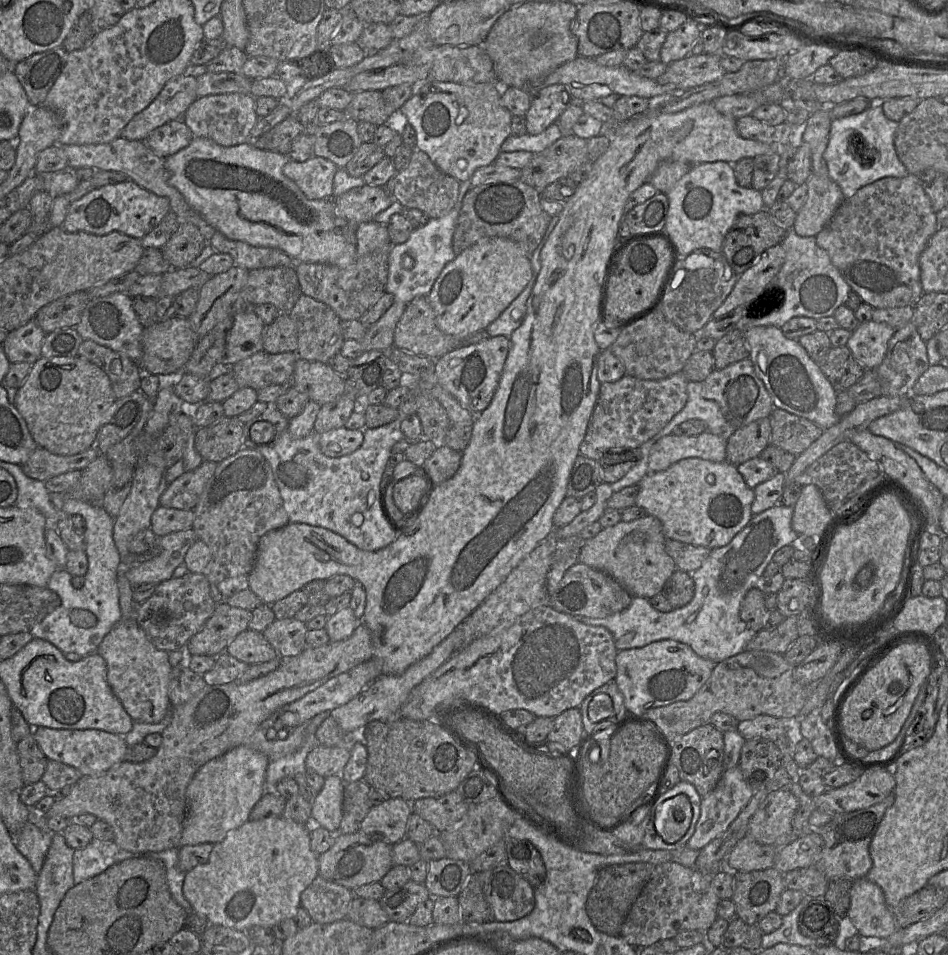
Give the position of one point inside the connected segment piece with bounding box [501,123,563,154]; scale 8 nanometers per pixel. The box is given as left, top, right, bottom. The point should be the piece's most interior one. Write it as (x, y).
(535, 144)

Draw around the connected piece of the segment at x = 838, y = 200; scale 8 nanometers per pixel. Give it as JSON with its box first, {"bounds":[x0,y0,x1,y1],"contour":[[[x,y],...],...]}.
{"bounds":[792,173,845,237],"contour":[[[814,173],[805,185],[808,190],[807,200],[797,213],[792,229],[801,237],[815,237],[831,221],[845,197],[835,181]]]}

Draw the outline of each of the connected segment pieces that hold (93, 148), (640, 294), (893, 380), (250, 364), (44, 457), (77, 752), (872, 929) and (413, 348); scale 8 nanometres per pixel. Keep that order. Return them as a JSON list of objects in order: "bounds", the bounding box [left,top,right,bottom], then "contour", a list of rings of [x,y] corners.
[{"bounds":[61,137,197,219],"contour":[[[119,137],[108,143],[85,145],[61,145],[68,159],[68,169],[77,170],[90,167],[95,170],[107,170],[124,173],[129,180],[153,192],[158,196],[169,199],[171,211],[179,219],[185,219],[192,213],[197,213],[185,200],[183,195],[169,182],[169,173],[165,166],[165,158],[156,155],[143,141],[128,140]]]},{"bounds":[603,238,676,319],"contour":[[[669,238],[641,239],[630,243],[619,257],[615,268],[610,268],[604,285],[603,311],[612,319],[625,319],[646,313],[654,306],[669,267],[676,254],[674,243]]]},{"bounds":[875,322,930,397],"contour":[[[910,322],[906,326],[902,327],[901,329],[898,329],[895,331],[894,335],[888,342],[888,347],[887,347],[887,352],[886,356],[883,360],[883,362],[878,366],[875,371],[877,378],[879,380],[880,386],[881,386],[881,396],[890,396],[890,397],[910,397],[910,396],[917,396],[917,395],[912,395],[912,388],[915,385],[916,381],[919,379],[919,377],[930,367],[930,363],[928,360],[928,355],[927,355],[927,348],[926,348],[926,342],[920,337],[916,326],[914,323]]]},{"bounds":[231,351,297,391],"contour":[[[260,351],[231,368],[240,388],[249,387],[256,391],[270,385],[292,385],[297,353],[271,354]]]},{"bounds":[21,446,101,482],"contour":[[[96,446],[71,456],[56,455],[38,447],[21,468],[28,477],[45,482],[66,472],[82,471],[101,455]]]},{"bounds":[32,727,128,776],"contour":[[[33,727],[32,735],[47,760],[76,768],[82,776],[97,776],[125,760],[128,746],[123,737],[99,729]]]},{"bounds":[848,877,899,938],"contour":[[[866,877],[853,884],[848,919],[867,938],[887,938],[899,929],[882,889]]]},{"bounds":[393,296,490,360],"contour":[[[418,296],[406,305],[405,311],[395,328],[393,346],[436,360],[457,347],[475,344],[490,337],[486,330],[479,331],[466,339],[457,339],[443,333],[435,324],[434,312],[427,296]]]}]

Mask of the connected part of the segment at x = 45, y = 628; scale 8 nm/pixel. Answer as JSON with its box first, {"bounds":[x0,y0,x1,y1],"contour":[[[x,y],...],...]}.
{"bounds":[31,493,122,657],"contour":[[[50,493],[53,504],[63,513],[71,516],[81,515],[85,520],[85,529],[82,534],[84,551],[88,558],[88,570],[84,575],[84,584],[80,589],[75,589],[71,584],[72,575],[64,569],[56,569],[47,584],[47,588],[54,591],[60,598],[60,605],[48,614],[38,625],[31,630],[33,638],[43,639],[56,646],[63,654],[76,653],[86,657],[96,653],[98,646],[110,630],[122,619],[119,604],[119,589],[117,585],[118,567],[121,558],[113,539],[115,518],[110,516],[102,507],[80,501],[62,493]]]}

